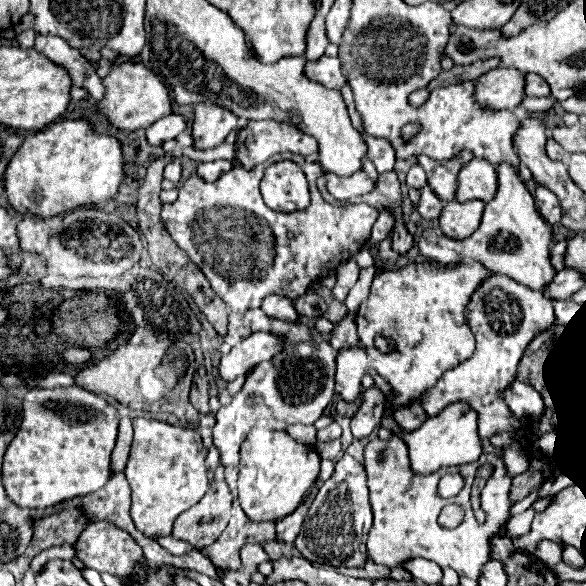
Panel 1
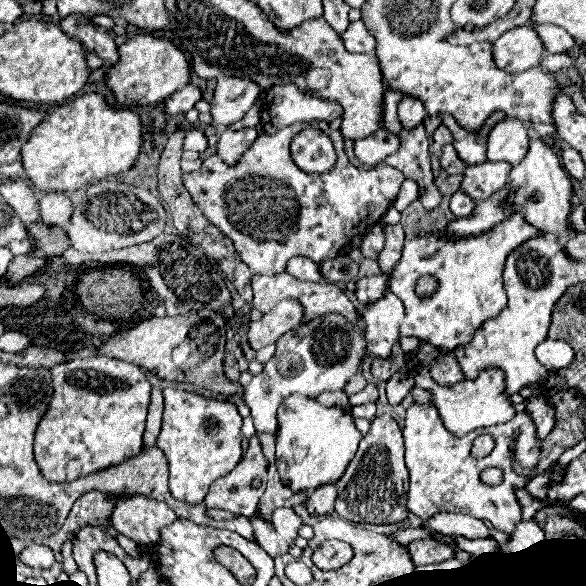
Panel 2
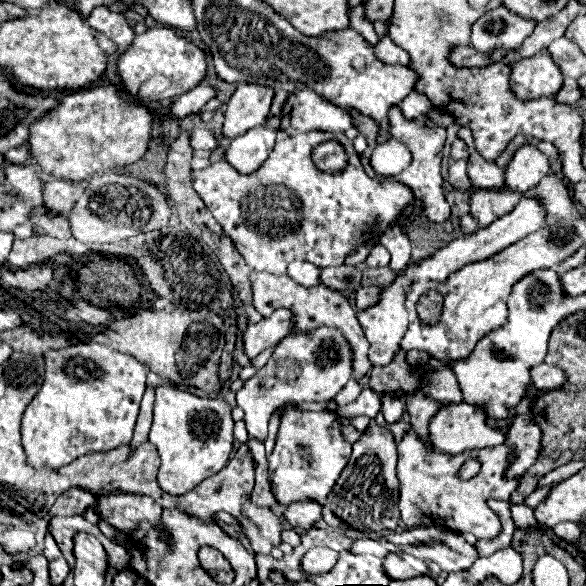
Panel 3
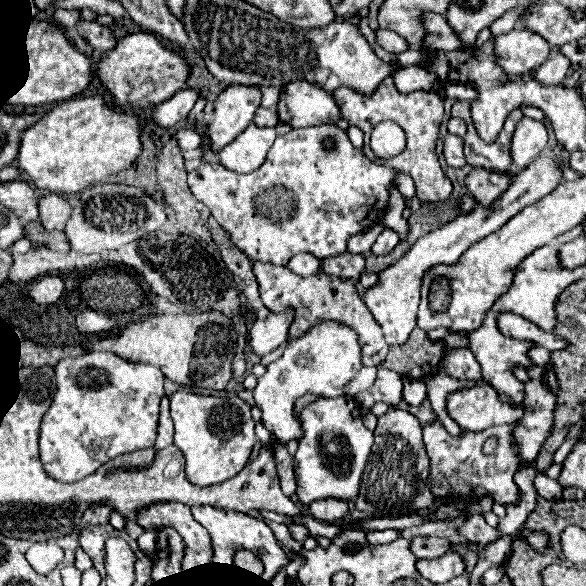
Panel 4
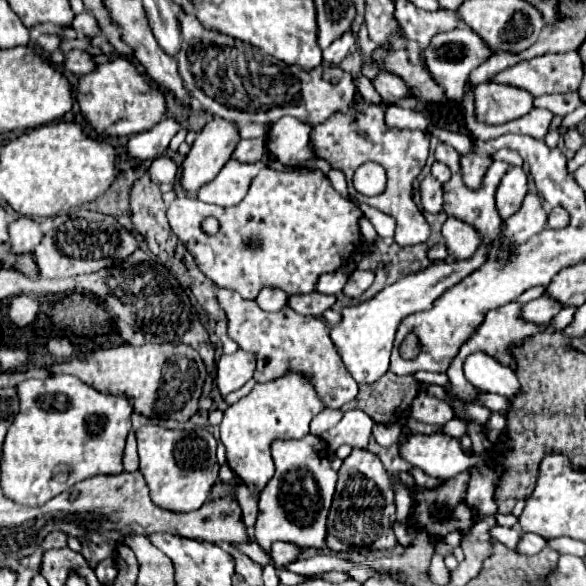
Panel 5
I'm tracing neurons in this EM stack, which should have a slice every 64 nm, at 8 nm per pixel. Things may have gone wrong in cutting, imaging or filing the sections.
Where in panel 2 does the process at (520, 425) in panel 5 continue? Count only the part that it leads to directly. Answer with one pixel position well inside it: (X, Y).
(585, 309)

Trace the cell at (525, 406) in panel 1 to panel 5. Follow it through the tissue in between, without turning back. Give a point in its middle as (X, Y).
(484, 373)

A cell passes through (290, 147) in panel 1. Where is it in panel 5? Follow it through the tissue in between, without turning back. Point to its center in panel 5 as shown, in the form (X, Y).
(288, 140)

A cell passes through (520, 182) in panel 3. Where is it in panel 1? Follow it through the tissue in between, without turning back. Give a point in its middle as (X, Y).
(478, 181)

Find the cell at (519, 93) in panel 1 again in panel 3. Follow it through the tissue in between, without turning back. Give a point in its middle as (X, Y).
(535, 77)

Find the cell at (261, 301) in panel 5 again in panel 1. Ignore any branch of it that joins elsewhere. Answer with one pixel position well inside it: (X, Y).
(278, 307)

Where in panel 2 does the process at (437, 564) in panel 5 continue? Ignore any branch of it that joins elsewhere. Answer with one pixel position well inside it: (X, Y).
(476, 548)

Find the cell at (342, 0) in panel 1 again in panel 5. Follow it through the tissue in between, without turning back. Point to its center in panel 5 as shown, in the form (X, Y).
(336, 53)

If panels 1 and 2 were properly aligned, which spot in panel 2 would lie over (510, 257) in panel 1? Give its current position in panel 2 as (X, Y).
(539, 214)

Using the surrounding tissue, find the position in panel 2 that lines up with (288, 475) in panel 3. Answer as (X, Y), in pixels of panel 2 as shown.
(299, 470)

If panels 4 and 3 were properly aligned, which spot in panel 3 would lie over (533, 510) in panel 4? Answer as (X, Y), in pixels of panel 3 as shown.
(504, 538)

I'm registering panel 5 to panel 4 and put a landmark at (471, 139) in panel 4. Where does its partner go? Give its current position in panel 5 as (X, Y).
(453, 185)

